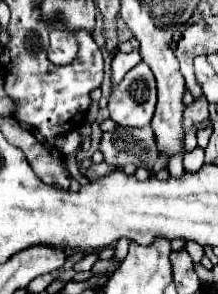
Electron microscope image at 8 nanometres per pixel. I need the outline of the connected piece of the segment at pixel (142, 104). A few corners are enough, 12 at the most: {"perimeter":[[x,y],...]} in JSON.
{"perimeter":[[141,62],[113,86],[109,114],[121,126],[147,126],[155,76]]}

